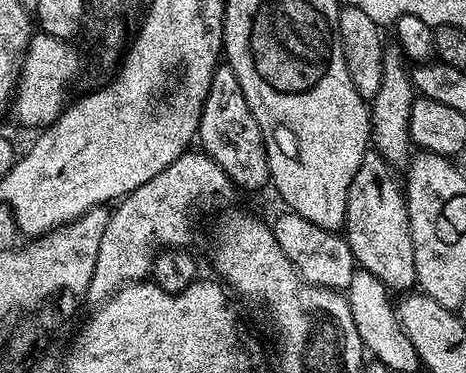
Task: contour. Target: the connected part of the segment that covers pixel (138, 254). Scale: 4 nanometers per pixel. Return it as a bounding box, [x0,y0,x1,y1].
[87,151,233,303]

